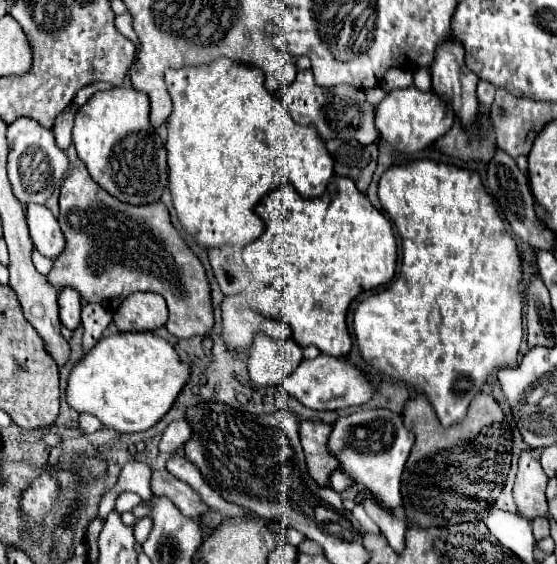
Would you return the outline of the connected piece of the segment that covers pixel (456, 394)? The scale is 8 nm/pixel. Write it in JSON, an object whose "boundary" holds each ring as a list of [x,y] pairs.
{"boundary":[[[417,159],[417,161],[407,163],[407,165],[393,165],[379,179],[379,201],[381,201],[383,209],[389,213],[391,221],[395,223],[395,227],[401,235],[403,263],[401,263],[399,279],[395,279],[389,289],[385,289],[381,293],[375,293],[375,295],[367,297],[365,301],[361,301],[357,311],[355,311],[353,329],[355,329],[359,349],[361,349],[361,357],[369,365],[373,365],[377,371],[383,371],[385,375],[389,375],[393,379],[405,381],[415,391],[425,393],[427,399],[431,401],[433,409],[437,411],[439,421],[443,425],[451,425],[451,423],[461,421],[465,417],[471,399],[479,393],[481,385],[487,381],[487,377],[493,369],[515,367],[517,365],[517,353],[519,353],[523,339],[523,289],[521,289],[523,271],[521,271],[521,257],[519,257],[519,251],[517,251],[517,243],[507,233],[505,223],[501,221],[491,195],[485,191],[483,183],[481,183],[479,173],[471,171],[471,169],[463,169],[463,167],[449,165],[449,163],[435,161],[435,159]]]}

